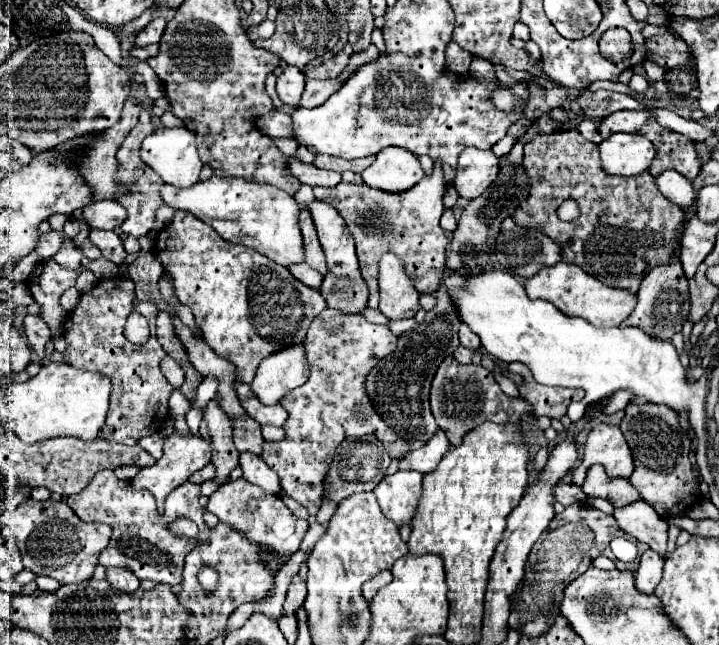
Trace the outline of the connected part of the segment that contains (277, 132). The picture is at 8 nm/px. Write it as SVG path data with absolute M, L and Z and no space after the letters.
M272 109L270 113L258 117L256 127L268 137L286 137L286 139L294 137L292 117L284 111L278 111L278 109Z

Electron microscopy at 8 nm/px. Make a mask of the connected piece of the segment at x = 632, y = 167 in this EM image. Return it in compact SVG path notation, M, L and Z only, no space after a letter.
M614 133L600 143L602 169L608 175L638 175L650 167L654 153L654 145L646 137L630 133Z

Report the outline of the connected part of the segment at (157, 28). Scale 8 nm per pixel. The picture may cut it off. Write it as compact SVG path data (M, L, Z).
M154 19L154 21L150 21L150 23L136 35L134 45L136 45L136 47L146 47L146 45L158 43L160 37L162 37L162 33L164 33L164 27L166 27L166 19Z

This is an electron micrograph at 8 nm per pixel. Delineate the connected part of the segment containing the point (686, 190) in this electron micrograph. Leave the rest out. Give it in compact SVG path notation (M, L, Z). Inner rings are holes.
M664 171L662 175L658 175L656 185L660 187L660 193L672 203L676 203L680 209L688 209L696 199L692 183L676 171Z

